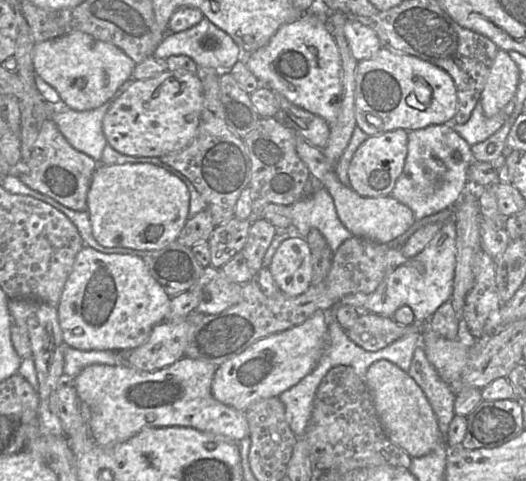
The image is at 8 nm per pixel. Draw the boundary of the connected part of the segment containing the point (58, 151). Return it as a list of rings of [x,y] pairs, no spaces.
[[[52,119],[41,123],[31,159],[26,164],[28,170],[18,176],[25,185],[70,209],[87,211],[87,195],[99,163],[72,147]]]

